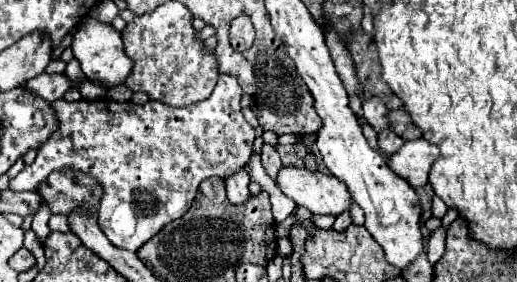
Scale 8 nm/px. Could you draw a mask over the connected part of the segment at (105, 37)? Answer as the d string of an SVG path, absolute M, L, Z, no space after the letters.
M87 18L85 24L73 34L71 50L81 64L81 70L85 74L85 78L97 80L105 88L115 88L115 86L125 84L125 80L129 78L129 74L133 70L133 60L123 50L121 34L117 30L113 30L113 26L101 24L95 18Z

